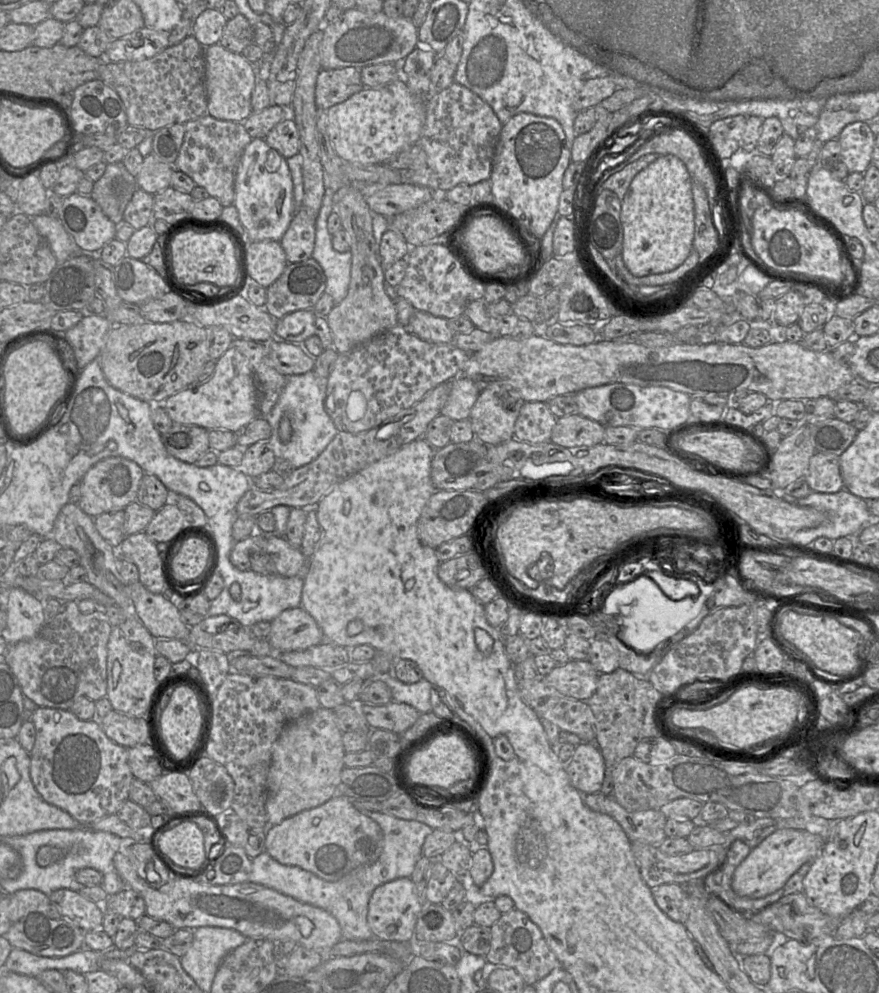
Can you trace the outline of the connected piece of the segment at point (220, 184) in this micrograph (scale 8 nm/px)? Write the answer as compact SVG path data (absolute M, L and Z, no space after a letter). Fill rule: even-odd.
M210 115L185 123L183 144L174 167L190 176L197 186L203 187L211 197L220 201L223 207L234 204L235 175L240 157L252 137L242 122L219 120Z

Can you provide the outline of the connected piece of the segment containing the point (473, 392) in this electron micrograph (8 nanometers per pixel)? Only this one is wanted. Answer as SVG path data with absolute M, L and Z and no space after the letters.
M465 376L456 377L451 380L451 391L441 410L441 415L454 421L469 418L480 392L481 388L472 379Z

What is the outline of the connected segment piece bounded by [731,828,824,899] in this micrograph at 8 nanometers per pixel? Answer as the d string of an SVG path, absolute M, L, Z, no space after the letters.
M781 828L751 849L748 856L735 869L731 887L743 898L758 899L782 888L788 879L806 862L815 860L824 846L822 837L807 830Z

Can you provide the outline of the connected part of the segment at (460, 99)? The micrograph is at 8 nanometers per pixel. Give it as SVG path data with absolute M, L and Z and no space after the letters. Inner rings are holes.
M456 82L437 94L431 94L426 101L426 120L416 144L422 146L426 160L417 168L399 170L406 177L406 183L425 186L436 194L445 194L460 184L472 186L490 179L496 144L503 125L491 106L474 92Z

